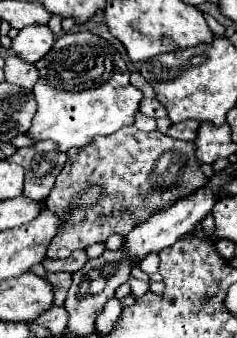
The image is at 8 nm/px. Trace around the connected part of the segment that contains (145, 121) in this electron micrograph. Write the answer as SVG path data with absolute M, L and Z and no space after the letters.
M137 112L135 114L135 128L143 130L143 132L151 132L155 128L155 118L149 118L149 116Z

